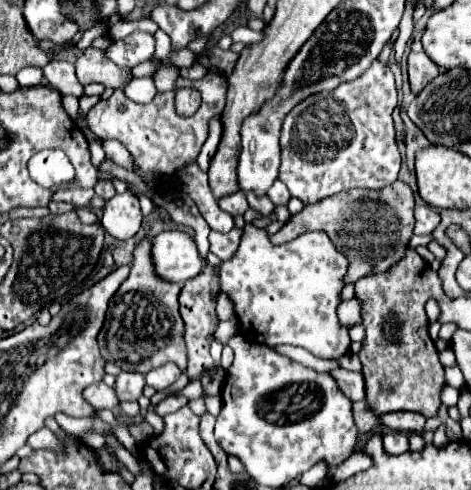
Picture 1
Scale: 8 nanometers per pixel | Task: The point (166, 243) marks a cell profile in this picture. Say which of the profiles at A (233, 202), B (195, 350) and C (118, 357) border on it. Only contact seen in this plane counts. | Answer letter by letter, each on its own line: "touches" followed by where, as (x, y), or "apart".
A: apart
B: touches (196, 275)
C: touches (154, 269)

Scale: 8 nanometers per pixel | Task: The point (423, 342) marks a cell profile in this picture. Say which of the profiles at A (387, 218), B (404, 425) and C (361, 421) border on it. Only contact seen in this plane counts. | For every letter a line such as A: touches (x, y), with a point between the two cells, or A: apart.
A: touches (383, 272)
B: touches (405, 412)
C: touches (370, 409)

